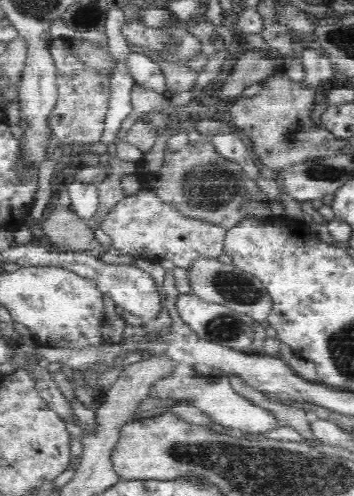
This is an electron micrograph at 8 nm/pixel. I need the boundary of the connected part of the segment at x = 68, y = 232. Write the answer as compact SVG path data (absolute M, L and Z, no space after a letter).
M52 205L41 230L54 248L59 251L83 250L101 253L106 250L97 241L96 234L89 227L89 219L81 218L67 206Z

